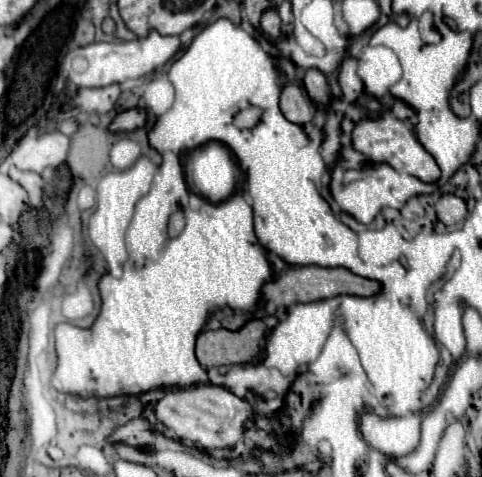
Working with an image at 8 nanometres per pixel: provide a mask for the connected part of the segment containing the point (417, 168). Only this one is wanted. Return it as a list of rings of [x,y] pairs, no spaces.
[[[392,112],[380,114],[380,118],[374,118],[374,120],[360,120],[352,132],[352,144],[358,152],[368,156],[372,162],[388,164],[396,170],[402,170],[410,176],[420,178],[422,182],[436,182],[440,178],[440,168],[436,160],[426,152],[426,148],[420,144],[416,134]]]

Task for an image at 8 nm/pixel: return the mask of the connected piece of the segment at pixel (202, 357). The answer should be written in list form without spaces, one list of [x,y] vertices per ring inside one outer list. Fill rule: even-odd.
[[[250,320],[240,332],[204,330],[196,342],[196,358],[204,368],[210,368],[210,360],[218,360],[218,366],[256,364],[262,358],[260,340],[264,336],[262,320]]]

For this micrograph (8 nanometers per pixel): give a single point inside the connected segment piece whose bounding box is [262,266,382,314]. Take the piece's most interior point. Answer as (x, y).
(309, 283)

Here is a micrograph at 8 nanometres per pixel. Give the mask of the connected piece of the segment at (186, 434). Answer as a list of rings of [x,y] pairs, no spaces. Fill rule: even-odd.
[[[210,384],[190,386],[186,390],[168,392],[154,410],[156,418],[170,430],[176,430],[178,438],[196,442],[202,448],[234,448],[238,440],[248,432],[248,420],[252,418],[252,404],[234,396],[230,390]]]

